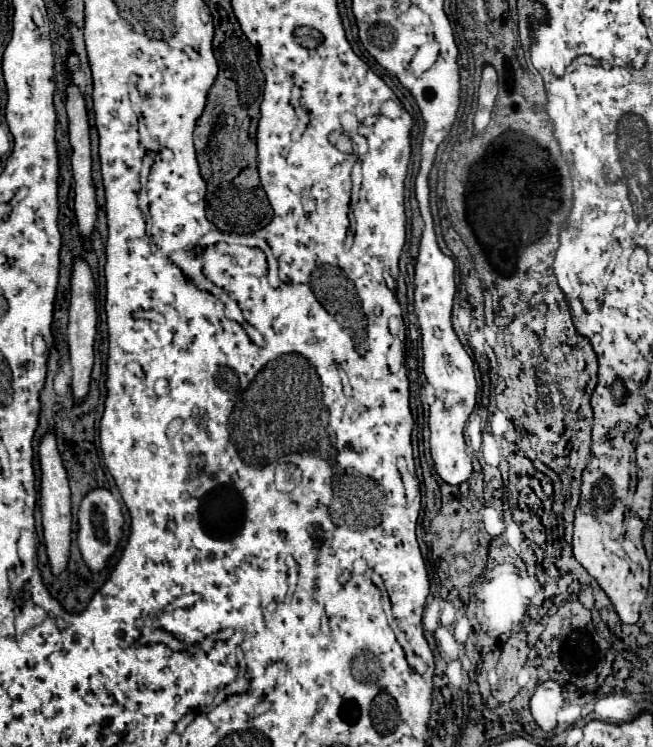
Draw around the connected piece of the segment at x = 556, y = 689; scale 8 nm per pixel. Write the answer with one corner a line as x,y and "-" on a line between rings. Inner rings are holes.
545,681
531,697
531,713
543,731
553,731
557,713
563,707
563,691
555,681

